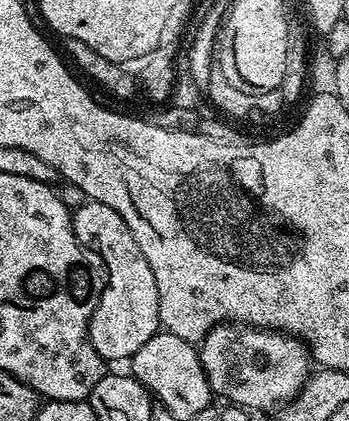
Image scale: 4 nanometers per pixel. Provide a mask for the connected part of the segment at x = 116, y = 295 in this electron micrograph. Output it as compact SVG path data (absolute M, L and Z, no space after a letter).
M85 200L80 210L75 210L72 226L76 228L76 239L86 243L104 257L104 265L109 269L108 286L104 294L99 294L96 310L92 313L88 338L105 362L127 362L161 328L158 315L158 287L154 283L154 271L146 263L142 251L138 251L138 243L134 243L134 235L130 235L130 227L110 207L97 201Z

